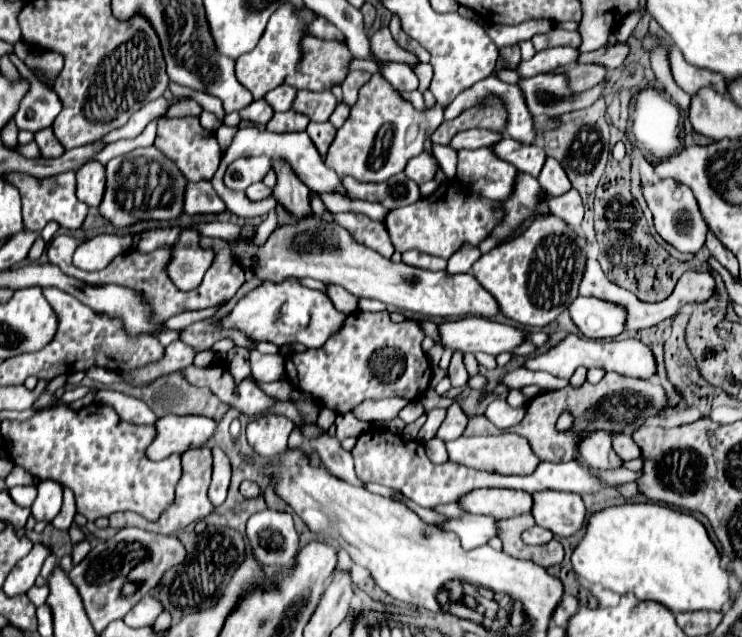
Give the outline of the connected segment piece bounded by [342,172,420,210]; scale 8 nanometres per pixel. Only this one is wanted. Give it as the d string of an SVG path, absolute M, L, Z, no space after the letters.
M404 172L392 176L386 182L372 184L372 182L356 182L352 176L344 176L344 186L348 188L348 194L358 200L370 200L370 202L380 202L388 210L408 206L416 200L420 200L420 190L418 186L406 178Z

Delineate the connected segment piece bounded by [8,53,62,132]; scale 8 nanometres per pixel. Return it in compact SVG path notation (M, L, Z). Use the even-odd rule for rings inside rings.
M9 54L9 59L16 66L22 77L32 80L32 92L24 96L20 102L20 110L14 116L14 122L20 130L30 130L38 132L42 128L52 126L54 118L60 114L60 98L56 96L54 90L44 86L32 72L26 68L26 65L16 55Z

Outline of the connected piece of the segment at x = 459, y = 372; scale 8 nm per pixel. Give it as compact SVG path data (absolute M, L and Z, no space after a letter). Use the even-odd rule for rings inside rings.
M454 352L454 356L452 356L450 368L448 368L448 378L450 378L450 382L452 382L452 388L466 386L466 382L468 382L468 372L466 372L466 368L464 368L462 354L458 354L458 352Z

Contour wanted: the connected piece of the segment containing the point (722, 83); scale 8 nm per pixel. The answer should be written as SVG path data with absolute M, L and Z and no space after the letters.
M676 46L668 48L668 62L674 76L674 82L688 94L698 92L702 86L710 86L722 94L726 94L726 80L718 72L710 72L704 68L696 68L688 64L682 56L682 52Z

